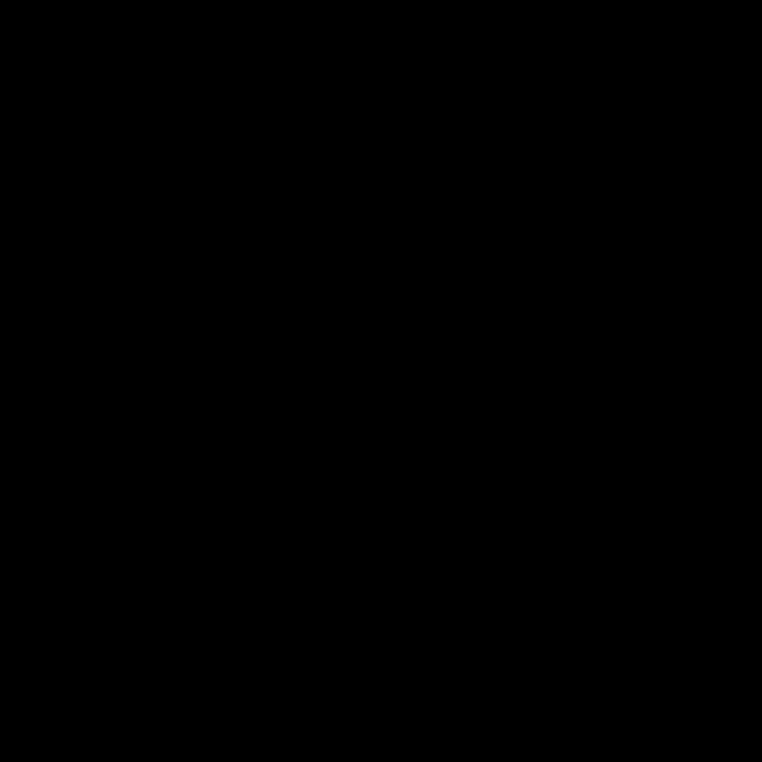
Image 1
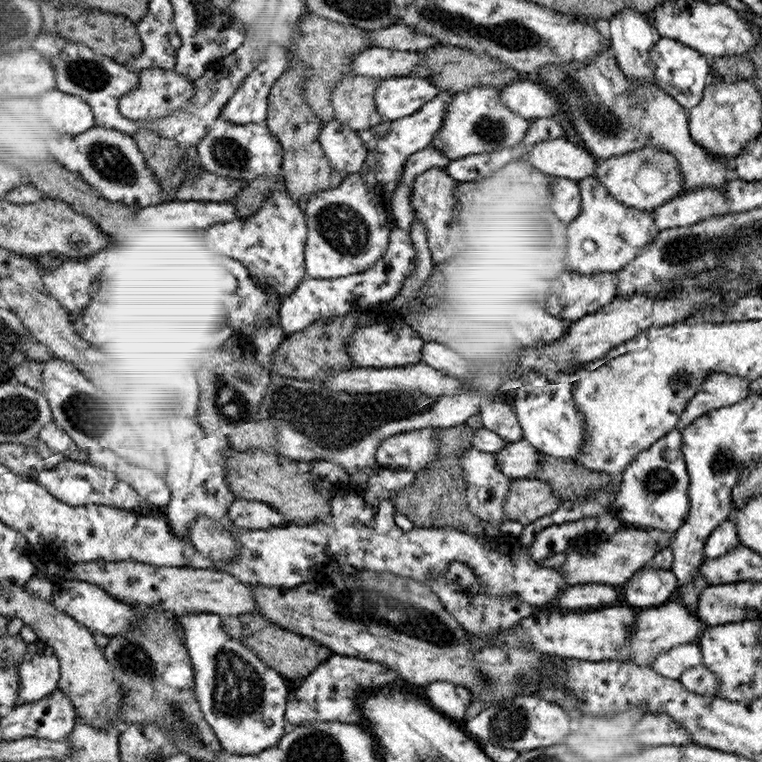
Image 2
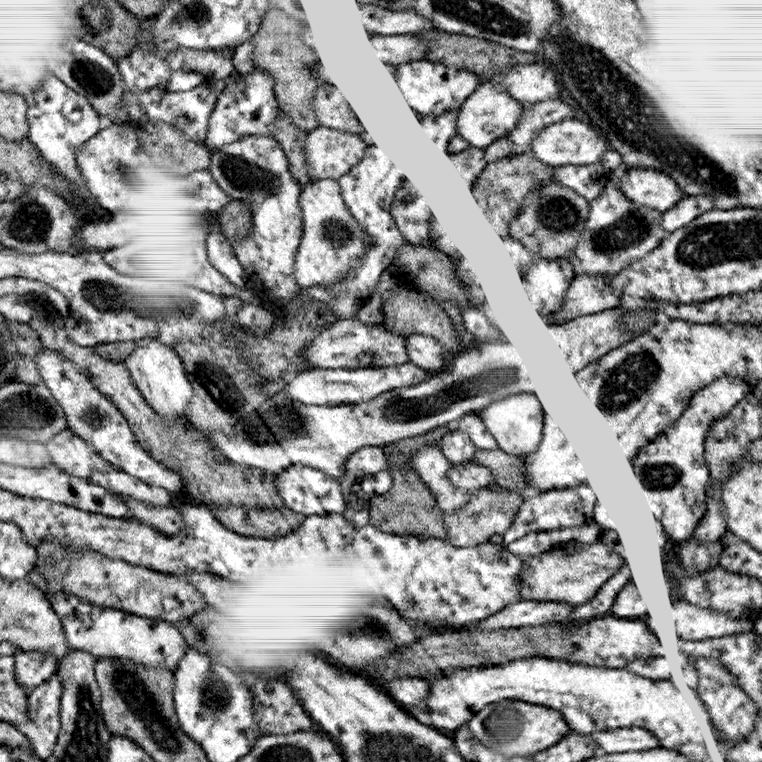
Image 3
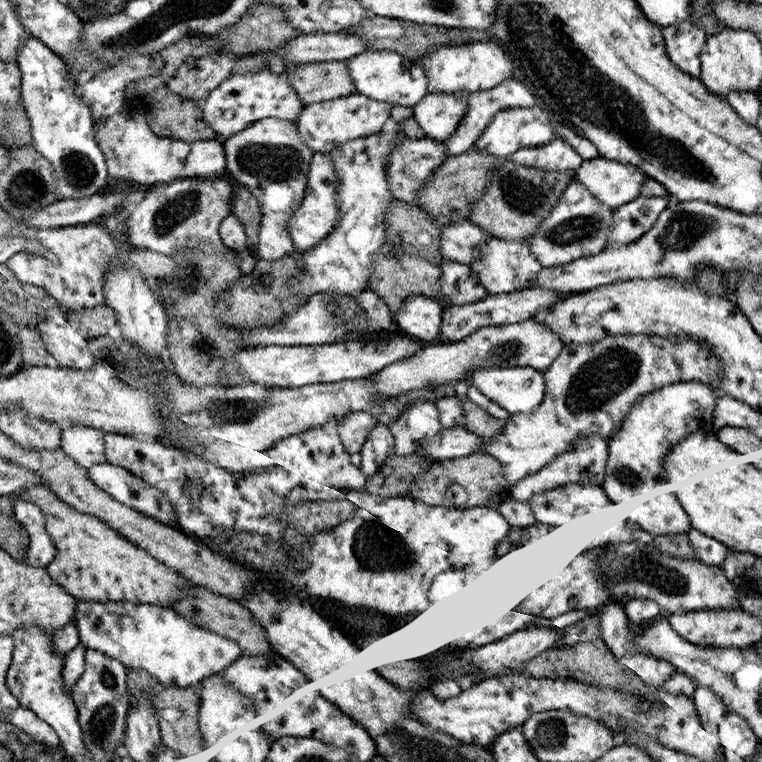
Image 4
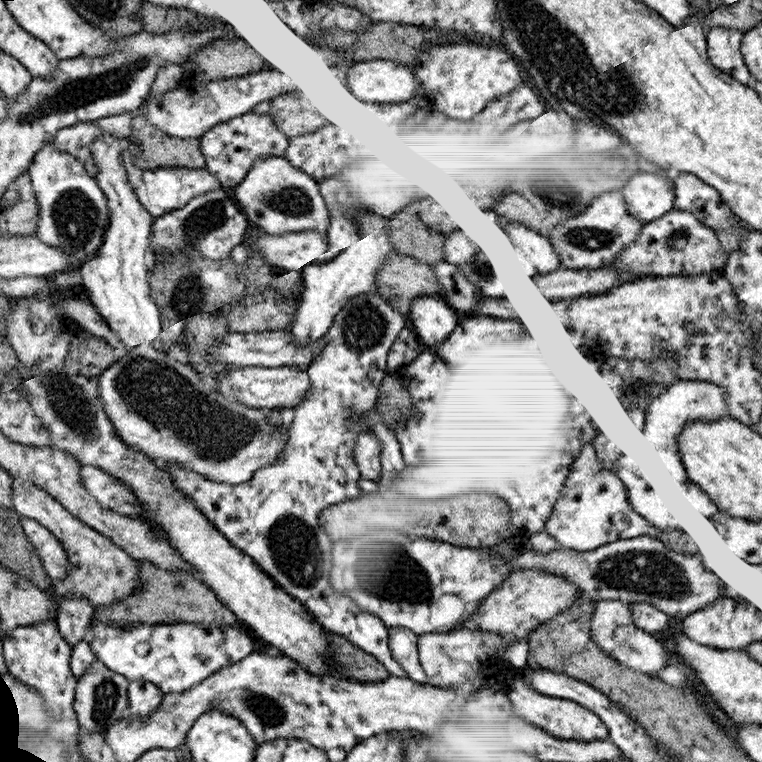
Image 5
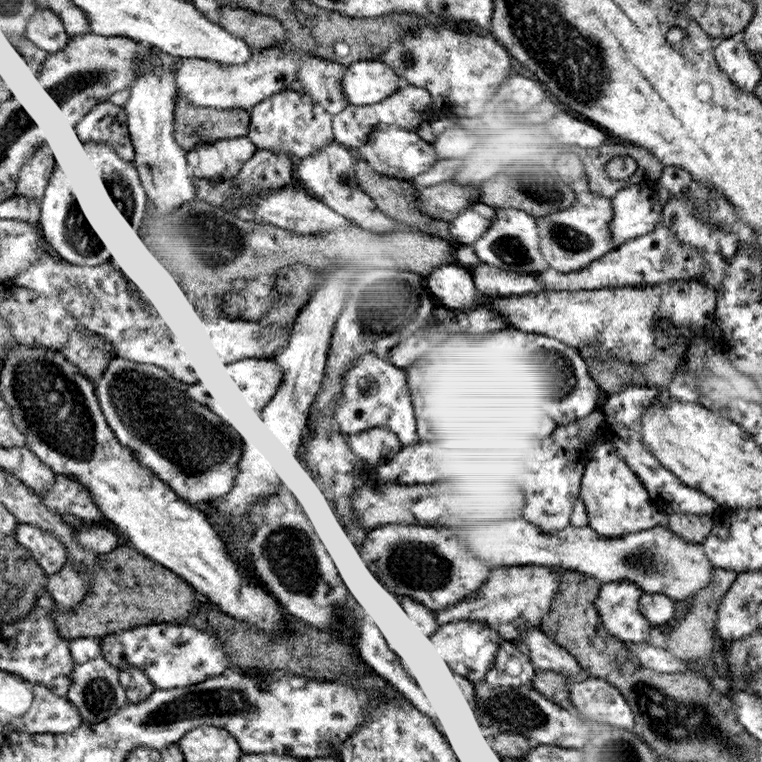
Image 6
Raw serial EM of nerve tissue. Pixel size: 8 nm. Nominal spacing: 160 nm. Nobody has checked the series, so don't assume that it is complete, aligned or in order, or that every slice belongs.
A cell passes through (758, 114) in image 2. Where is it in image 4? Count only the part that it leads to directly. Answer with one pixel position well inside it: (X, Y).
(732, 59)

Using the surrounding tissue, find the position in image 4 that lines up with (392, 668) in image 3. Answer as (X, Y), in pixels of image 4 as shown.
(426, 679)

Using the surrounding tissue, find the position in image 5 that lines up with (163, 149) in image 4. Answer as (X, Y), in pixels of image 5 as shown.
(156, 184)

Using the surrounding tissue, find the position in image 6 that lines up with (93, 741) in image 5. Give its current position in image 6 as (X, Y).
(82, 743)

